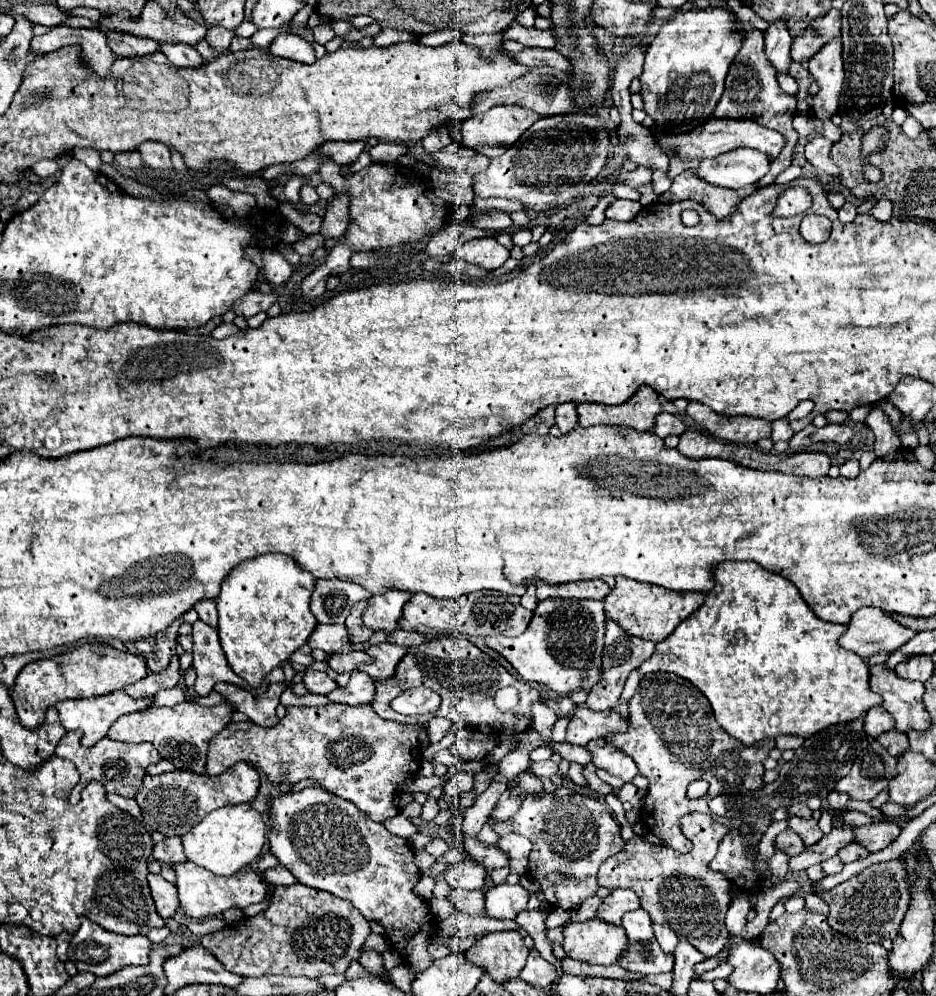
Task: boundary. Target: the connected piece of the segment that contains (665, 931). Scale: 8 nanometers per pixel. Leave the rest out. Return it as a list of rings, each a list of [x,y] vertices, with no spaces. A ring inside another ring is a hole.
[[[652,924],[652,930],[654,930],[654,936],[656,936],[660,948],[664,952],[670,952],[672,954],[672,950],[676,948],[676,942],[678,942],[676,934],[668,926],[660,926],[660,924]]]

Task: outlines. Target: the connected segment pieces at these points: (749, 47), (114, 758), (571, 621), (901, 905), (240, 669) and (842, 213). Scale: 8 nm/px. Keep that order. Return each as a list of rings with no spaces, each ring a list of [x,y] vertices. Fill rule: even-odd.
[[[744,22],[740,24],[746,30],[746,38],[744,38],[742,50],[738,52],[738,56],[734,58],[730,66],[730,72],[726,76],[726,88],[718,106],[714,108],[714,116],[730,118],[730,120],[756,120],[758,124],[766,128],[786,134],[792,130],[792,118],[798,112],[796,94],[786,94],[780,88],[776,80],[776,70],[764,54],[764,34]]]
[[[72,730],[66,732],[66,736],[58,742],[56,746],[56,756],[72,760],[80,772],[80,782],[78,786],[72,790],[70,794],[70,802],[76,804],[80,800],[80,792],[82,788],[90,782],[90,780],[98,780],[104,784],[106,792],[110,794],[118,794],[124,798],[134,798],[136,792],[142,788],[142,780],[146,776],[146,768],[150,764],[160,762],[160,754],[152,744],[128,744],[128,742],[116,742],[110,738],[102,738],[100,742],[96,742],[92,748],[84,748],[81,744],[82,732],[80,730]]]
[[[554,598],[538,602],[534,618],[522,636],[488,636],[484,642],[488,648],[502,654],[522,680],[548,686],[550,690],[568,696],[576,690],[590,690],[602,680],[604,630],[604,602]]]
[[[902,860],[868,866],[858,876],[838,884],[830,892],[824,892],[822,900],[830,906],[828,924],[836,932],[842,932],[860,942],[882,942],[884,938],[894,940],[910,904],[910,884],[906,866]]]
[[[264,554],[252,560],[244,560],[224,580],[222,592],[216,598],[216,608],[220,618],[220,624],[218,624],[220,644],[230,668],[240,678],[244,678],[252,688],[258,688],[268,672],[272,672],[274,668],[290,660],[290,656],[302,644],[306,644],[308,636],[316,628],[316,618],[310,612],[310,594],[314,592],[314,582],[316,580],[306,570],[300,570],[300,566],[292,562],[292,558],[282,554]]]
[[[846,202],[840,210],[838,210],[838,220],[842,224],[850,224],[856,218],[856,206],[852,202]]]

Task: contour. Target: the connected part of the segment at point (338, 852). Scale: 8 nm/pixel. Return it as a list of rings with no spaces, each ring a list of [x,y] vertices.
[[[316,786],[306,788],[306,792],[274,798],[270,808],[270,822],[270,852],[298,878],[300,884],[340,896],[352,902],[354,908],[358,908],[368,922],[374,920],[382,924],[388,940],[408,962],[414,974],[424,972],[434,962],[428,954],[428,946],[430,938],[436,934],[436,918],[430,916],[428,902],[414,892],[414,886],[420,880],[420,870],[414,864],[414,850],[404,838],[390,834],[384,824],[372,822],[366,814],[360,814],[360,810],[356,810],[356,806],[352,806],[350,802],[336,798]]]

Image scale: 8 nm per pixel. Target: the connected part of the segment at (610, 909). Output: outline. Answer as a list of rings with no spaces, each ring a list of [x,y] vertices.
[[[612,890],[606,898],[602,898],[602,904],[596,912],[596,918],[608,924],[618,926],[622,922],[622,916],[630,910],[640,908],[640,898],[632,890]]]

